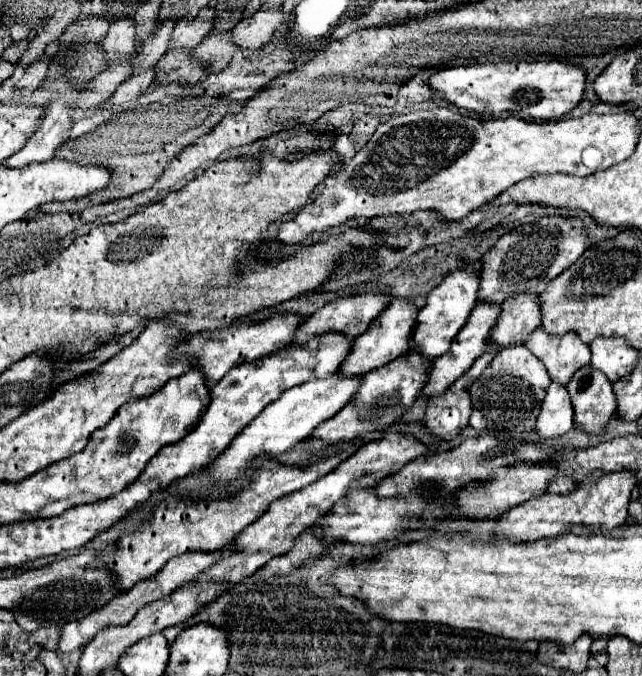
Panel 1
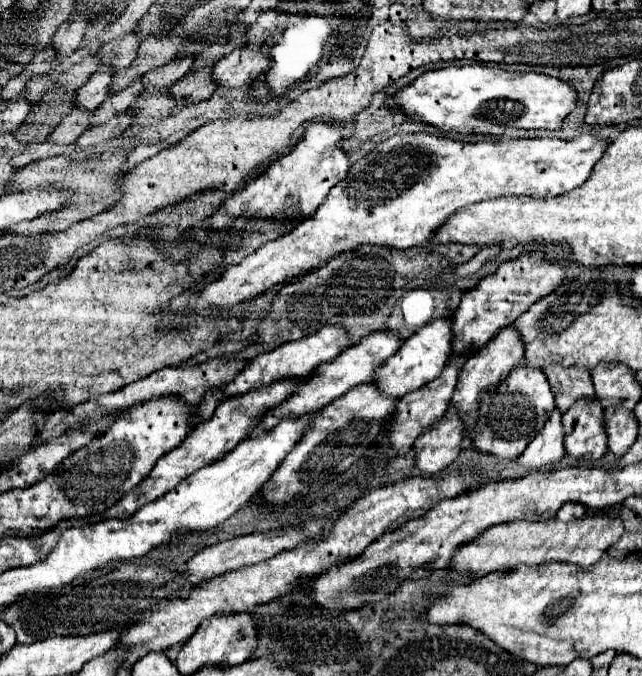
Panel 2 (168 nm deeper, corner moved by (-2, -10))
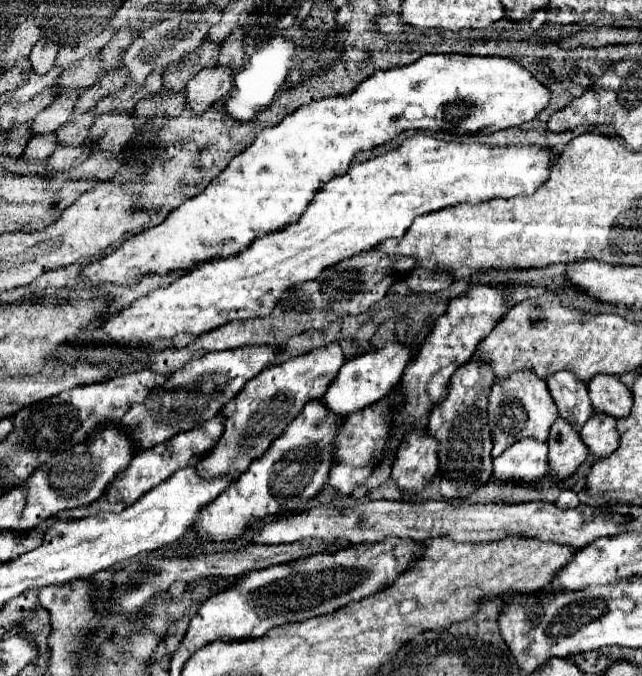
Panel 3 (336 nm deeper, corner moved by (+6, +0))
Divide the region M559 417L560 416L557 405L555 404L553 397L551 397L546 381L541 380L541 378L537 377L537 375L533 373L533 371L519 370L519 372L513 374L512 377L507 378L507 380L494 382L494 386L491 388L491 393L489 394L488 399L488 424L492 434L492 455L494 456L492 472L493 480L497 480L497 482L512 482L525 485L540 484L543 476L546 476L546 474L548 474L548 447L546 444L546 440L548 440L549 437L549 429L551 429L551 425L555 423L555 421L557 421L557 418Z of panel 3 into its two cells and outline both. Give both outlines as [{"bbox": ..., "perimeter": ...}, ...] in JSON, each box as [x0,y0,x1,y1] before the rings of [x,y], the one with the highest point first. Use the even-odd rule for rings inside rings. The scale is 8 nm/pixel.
[{"bbox":[488,370,559,455],"perimeter":[[[519,370],[504,381],[494,382],[488,399],[488,424],[492,434],[492,455],[503,454],[515,442],[526,438],[546,442],[551,425],[559,418],[557,405],[545,380],[530,370]]]},{"bbox":[492,438,548,485],"perimeter":[[[526,438],[494,457],[492,478],[497,482],[538,485],[548,474],[547,460],[546,442]]]}]

